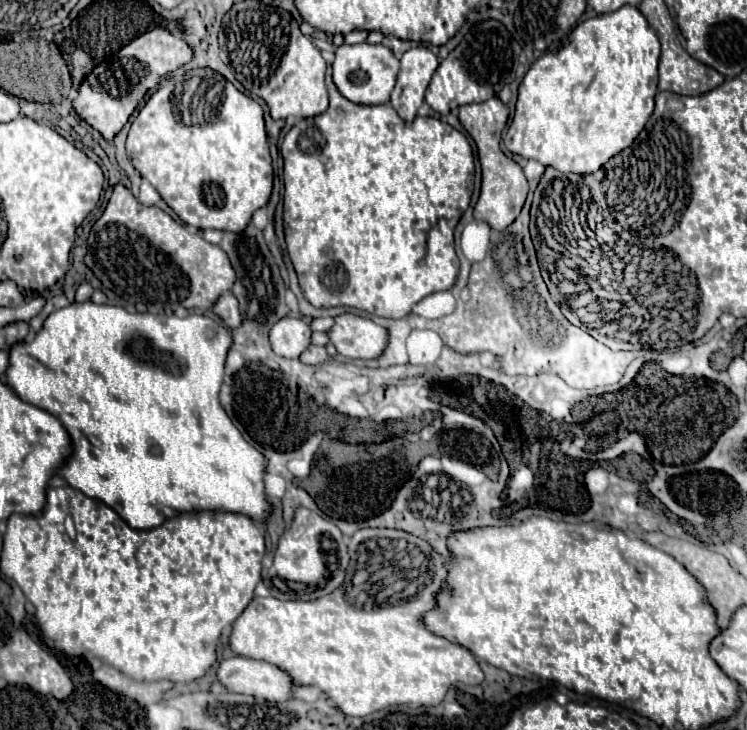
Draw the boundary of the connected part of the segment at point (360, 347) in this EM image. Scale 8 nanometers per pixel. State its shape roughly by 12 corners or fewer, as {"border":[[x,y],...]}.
{"border":[[342,314],[328,336],[344,358],[376,360],[388,330]]}

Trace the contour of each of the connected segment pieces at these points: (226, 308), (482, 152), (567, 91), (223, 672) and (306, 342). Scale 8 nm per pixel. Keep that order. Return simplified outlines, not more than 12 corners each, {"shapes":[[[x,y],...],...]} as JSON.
{"shapes":[[[226,292],[214,304],[214,312],[228,328],[242,326],[238,300]],[[462,106],[482,192],[474,218],[506,230],[528,196],[522,168],[500,150],[508,106]],[[636,6],[526,72],[504,146],[598,172],[654,110]],[[244,656],[220,662],[218,680],[238,694],[284,702],[286,670]],[[294,316],[270,330],[272,350],[300,358],[310,346],[310,326]]]}

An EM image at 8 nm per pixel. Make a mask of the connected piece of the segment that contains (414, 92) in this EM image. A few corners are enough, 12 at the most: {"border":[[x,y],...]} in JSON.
{"border":[[426,46],[404,52],[392,106],[412,122],[438,60]]}

